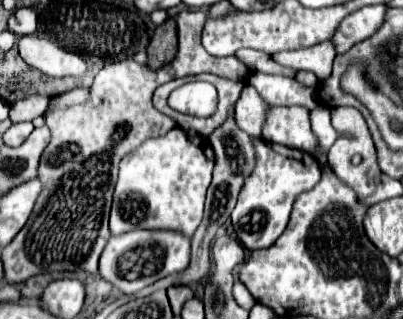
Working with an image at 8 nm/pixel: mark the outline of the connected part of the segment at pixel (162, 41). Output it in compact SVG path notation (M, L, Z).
M168 18L164 24L156 28L156 34L152 36L148 44L148 66L152 70L172 62L178 54L178 32L176 32L176 20Z

